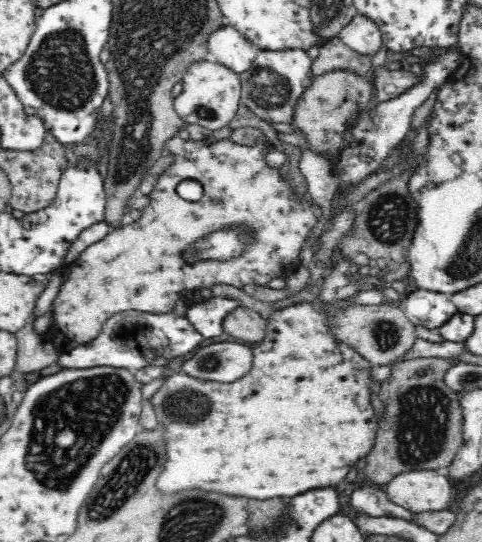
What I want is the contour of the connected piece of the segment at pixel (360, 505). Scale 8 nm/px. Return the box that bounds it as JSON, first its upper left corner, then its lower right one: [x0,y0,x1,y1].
[351,486,415,522]

